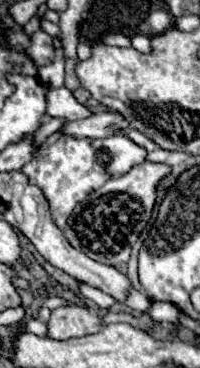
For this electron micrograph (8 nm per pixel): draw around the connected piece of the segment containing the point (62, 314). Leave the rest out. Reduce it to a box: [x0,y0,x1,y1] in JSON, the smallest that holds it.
[47,305,101,341]

